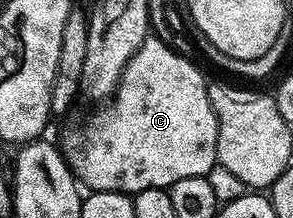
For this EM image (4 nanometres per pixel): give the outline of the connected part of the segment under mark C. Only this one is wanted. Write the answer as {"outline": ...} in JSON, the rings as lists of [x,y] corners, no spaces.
{"outline":[[[155,34],[149,35],[124,68],[110,103],[101,107],[104,108],[101,112],[94,113],[84,129],[68,128],[58,140],[77,181],[92,192],[135,194],[147,188],[168,188],[174,182],[182,182],[182,178],[207,176],[217,164],[218,122],[208,97],[209,81],[204,80],[203,75],[205,73],[171,43],[165,43]]]}

